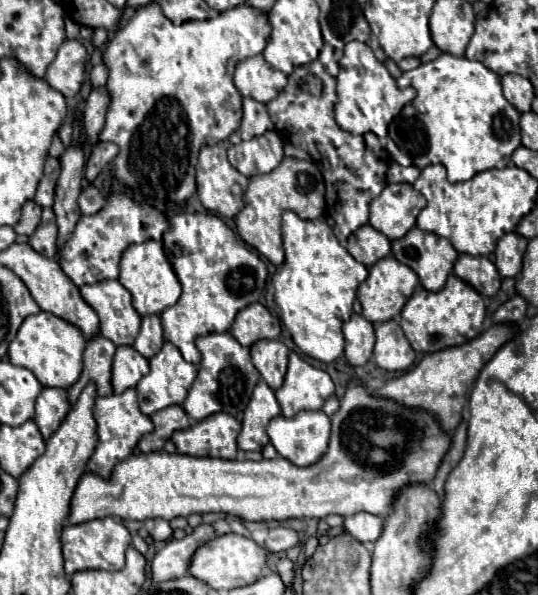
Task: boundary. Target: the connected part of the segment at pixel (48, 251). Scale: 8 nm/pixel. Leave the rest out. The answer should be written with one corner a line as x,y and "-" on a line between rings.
43,209
43,217
41,217
41,225
35,229
35,233
29,237
29,245
45,255
45,257
55,257
57,253
57,247
55,247
55,241
57,241
57,231
55,231
55,215
51,215
51,209

